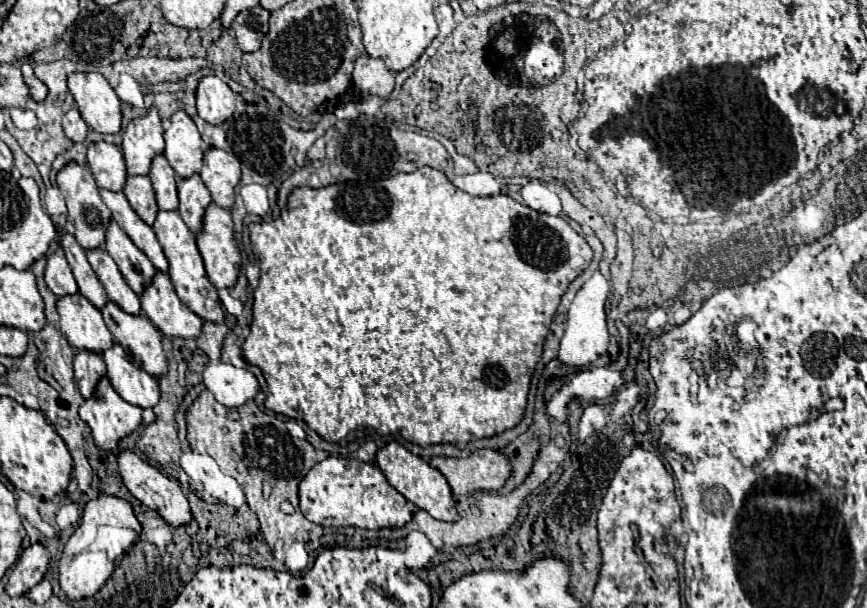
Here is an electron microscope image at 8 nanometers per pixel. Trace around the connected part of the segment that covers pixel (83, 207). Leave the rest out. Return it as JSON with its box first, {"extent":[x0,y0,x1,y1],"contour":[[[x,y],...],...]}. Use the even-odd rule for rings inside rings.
{"extent":[57,163,111,251],"contour":[[[69,163],[67,167],[63,167],[63,171],[57,173],[57,185],[67,201],[67,221],[73,223],[75,227],[75,233],[73,237],[77,239],[77,243],[85,249],[85,251],[91,251],[91,249],[97,249],[105,243],[105,231],[109,227],[109,221],[111,221],[111,211],[109,207],[101,201],[101,195],[99,195],[99,189],[95,185],[95,179],[91,175],[91,171],[83,165],[77,165],[77,163]]]}

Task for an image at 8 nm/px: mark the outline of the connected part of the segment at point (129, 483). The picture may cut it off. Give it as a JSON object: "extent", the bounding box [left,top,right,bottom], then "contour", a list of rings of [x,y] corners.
{"extent":[117,451,193,527],"contour":[[[121,451],[119,457],[117,457],[117,463],[119,463],[119,473],[123,477],[123,483],[125,487],[143,503],[147,505],[149,509],[157,511],[171,527],[181,527],[181,525],[189,525],[193,521],[193,513],[189,509],[189,501],[187,497],[183,495],[179,483],[175,479],[169,479],[165,477],[161,471],[157,471],[155,467],[151,467],[149,463],[141,461],[135,453],[131,451]]]}

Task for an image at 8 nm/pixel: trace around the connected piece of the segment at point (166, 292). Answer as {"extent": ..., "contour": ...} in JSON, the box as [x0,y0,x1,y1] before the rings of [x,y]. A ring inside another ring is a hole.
{"extent":[141,273,203,339],"contour":[[[157,273],[151,287],[141,295],[141,309],[153,325],[167,337],[197,339],[201,335],[203,319],[197,317],[177,297],[169,275]]]}

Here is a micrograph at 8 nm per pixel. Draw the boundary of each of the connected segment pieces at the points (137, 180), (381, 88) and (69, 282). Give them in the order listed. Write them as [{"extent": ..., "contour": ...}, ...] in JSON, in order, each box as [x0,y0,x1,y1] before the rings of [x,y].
[{"extent":[123,175,157,225],"contour":[[[137,175],[137,177],[127,177],[127,185],[123,189],[129,205],[133,211],[147,223],[153,225],[157,217],[157,203],[155,203],[155,191],[151,187],[151,181],[147,175]]]},{"extent":[353,57,393,99],"contour":[[[361,57],[355,63],[353,69],[353,85],[361,91],[367,91],[371,95],[377,95],[381,99],[387,99],[393,91],[393,73],[385,67],[381,59]]]},{"extent":[45,253,77,297],"contour":[[[55,253],[55,255],[47,257],[45,281],[47,281],[47,287],[57,297],[65,297],[65,295],[75,295],[77,293],[75,277],[73,277],[71,267],[69,267],[69,263],[67,263],[63,253]]]}]

